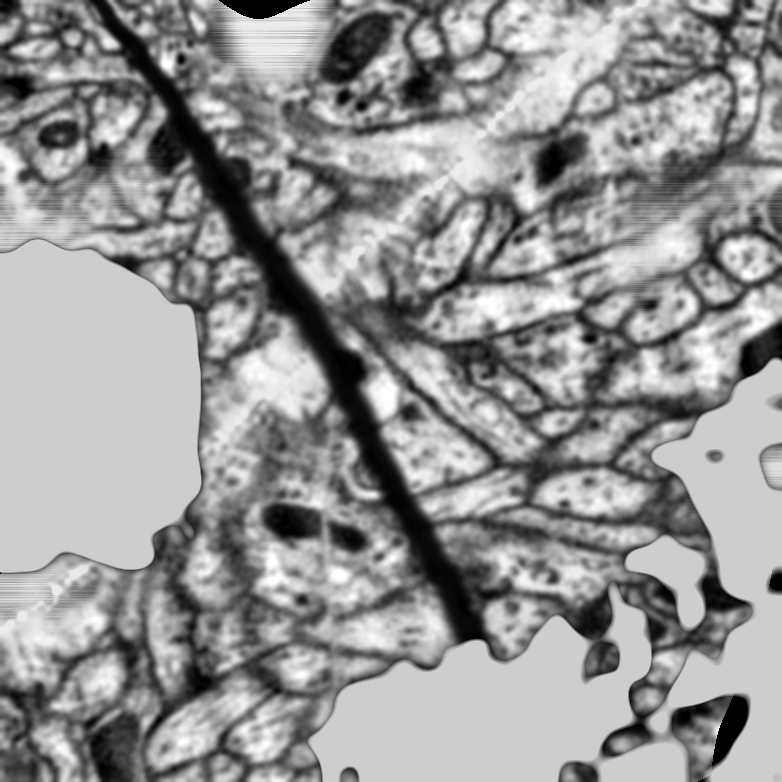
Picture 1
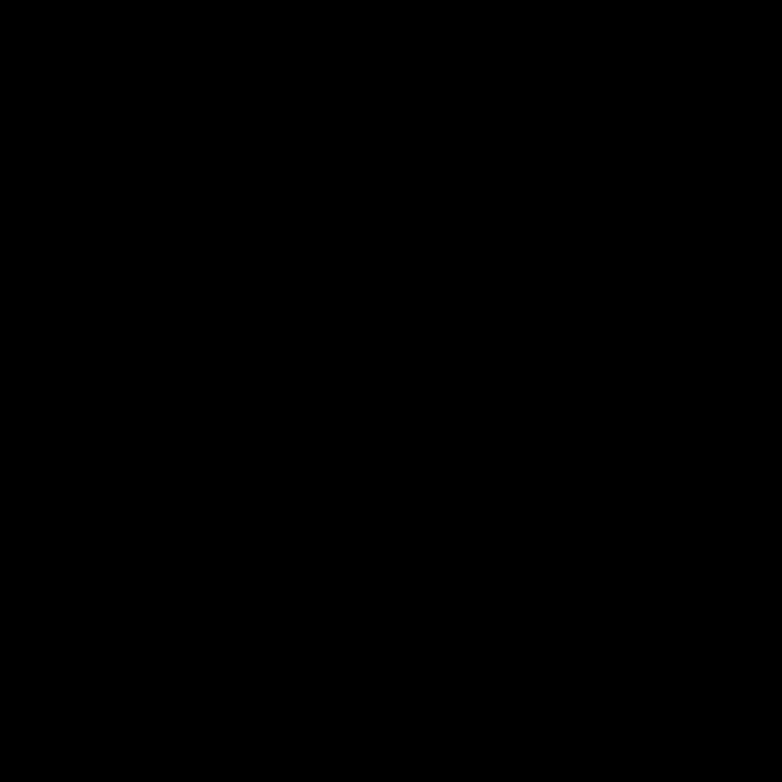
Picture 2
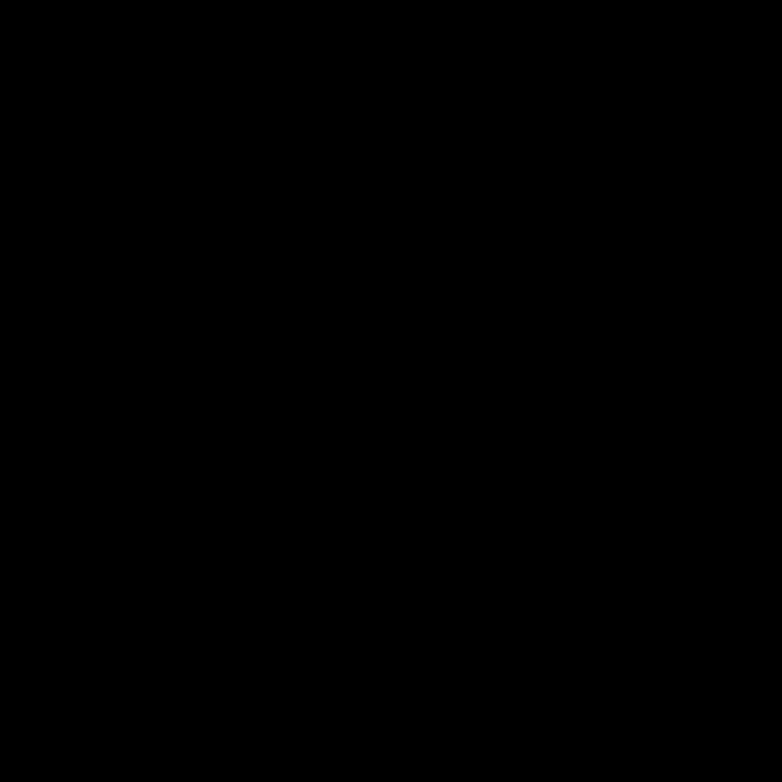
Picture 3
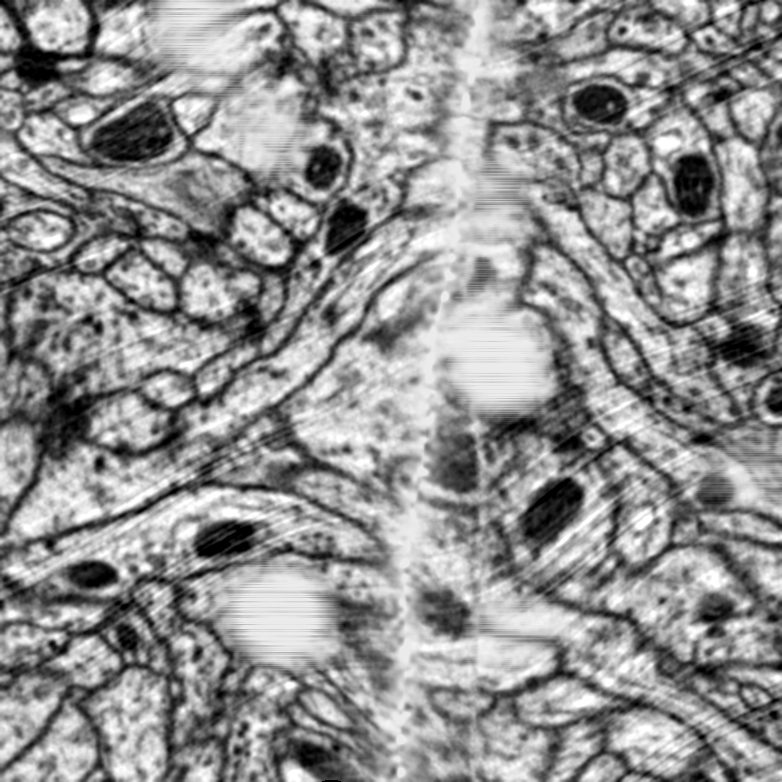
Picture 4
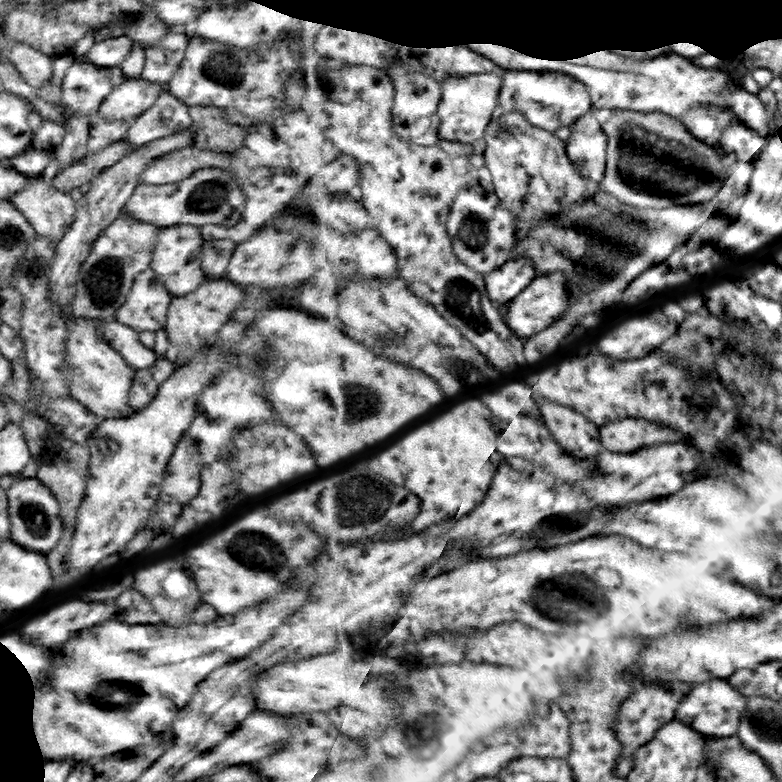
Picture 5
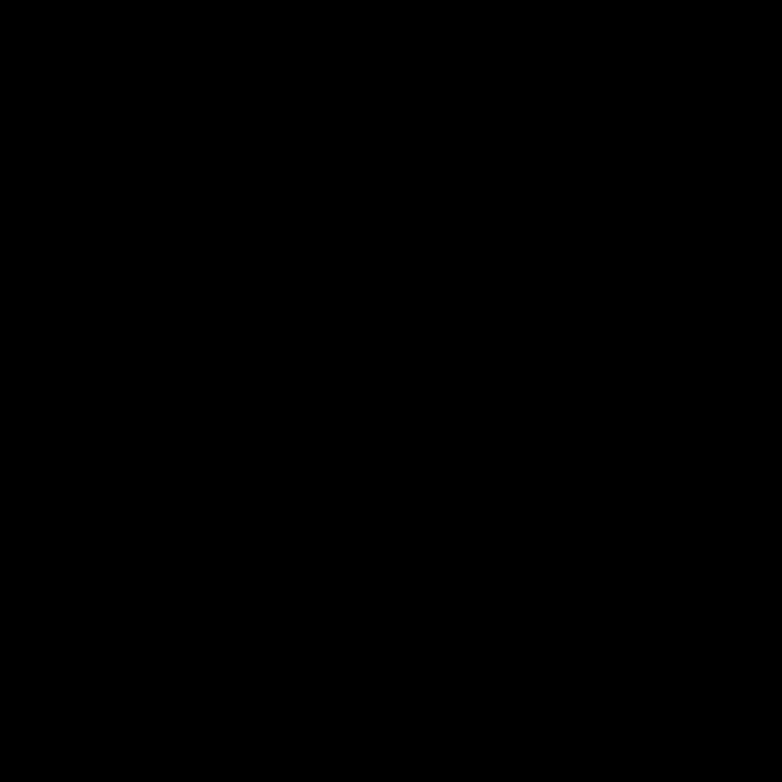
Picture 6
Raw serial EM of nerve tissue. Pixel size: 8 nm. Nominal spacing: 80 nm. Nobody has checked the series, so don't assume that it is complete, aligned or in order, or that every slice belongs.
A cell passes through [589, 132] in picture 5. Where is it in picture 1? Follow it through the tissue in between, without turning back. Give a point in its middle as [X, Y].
[600, 97]

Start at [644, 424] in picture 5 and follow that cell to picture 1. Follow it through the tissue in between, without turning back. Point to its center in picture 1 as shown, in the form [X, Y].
[555, 423]

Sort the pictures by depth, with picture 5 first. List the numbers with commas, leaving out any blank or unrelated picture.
5, 4, 1

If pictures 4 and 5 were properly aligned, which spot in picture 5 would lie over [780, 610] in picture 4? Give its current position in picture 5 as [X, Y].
[48, 698]

